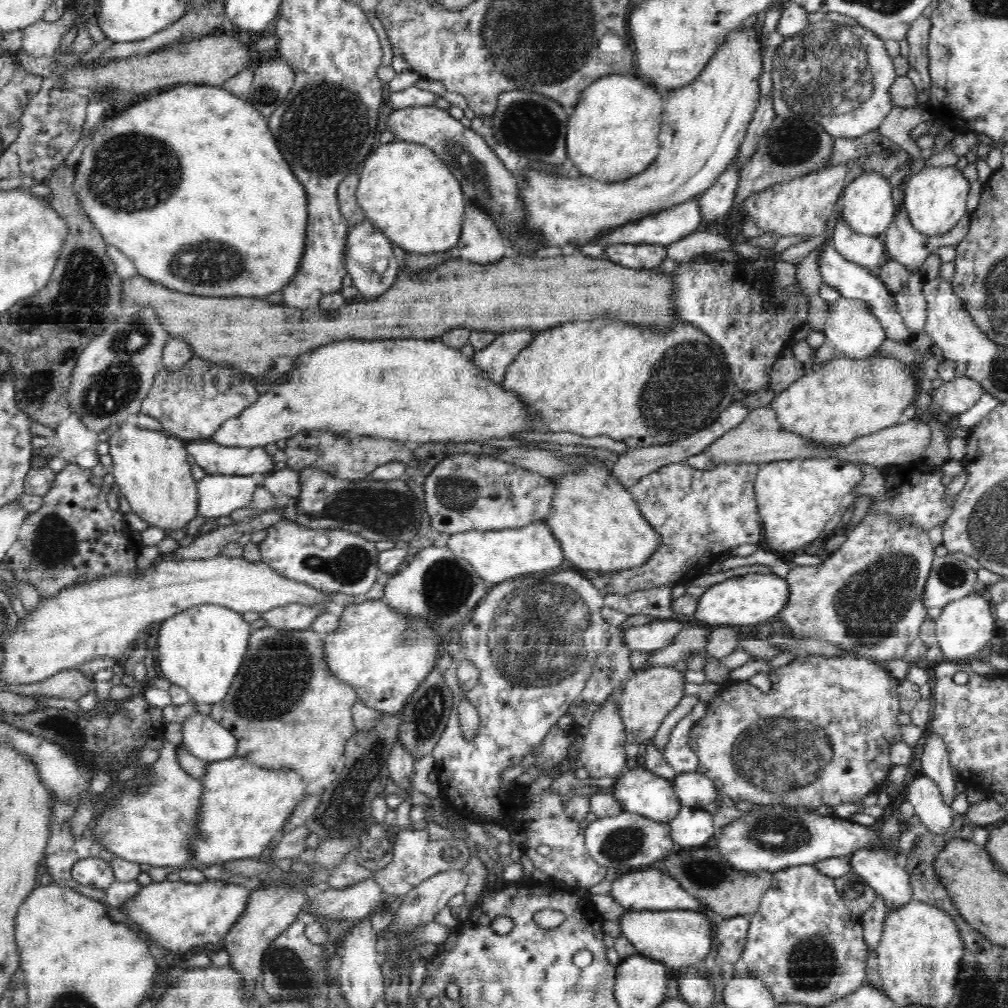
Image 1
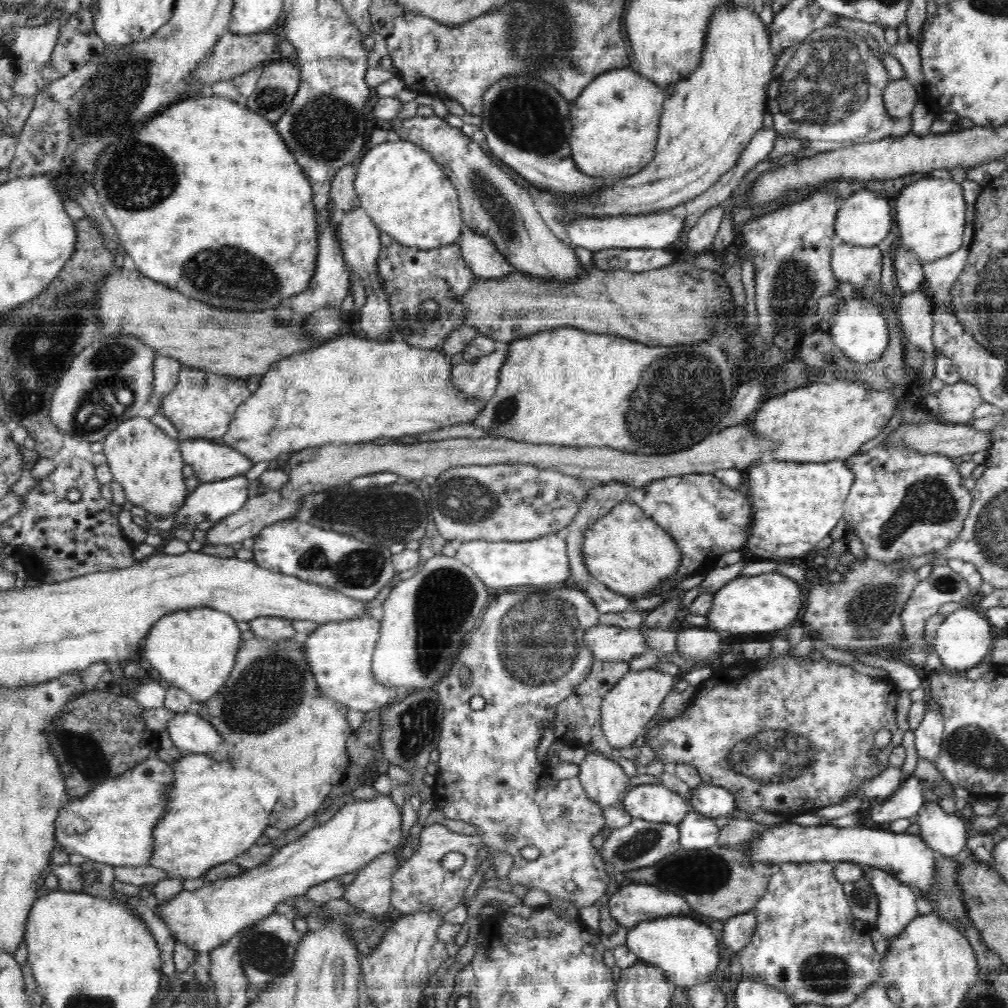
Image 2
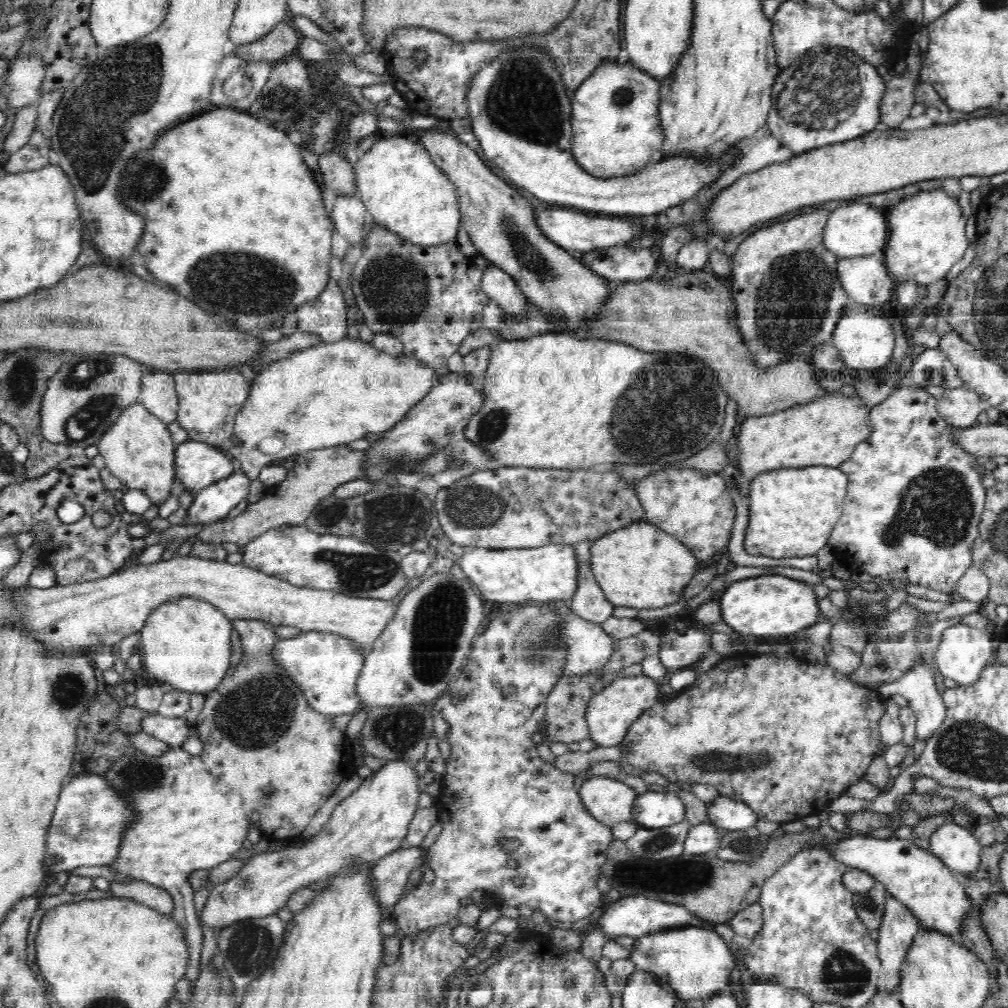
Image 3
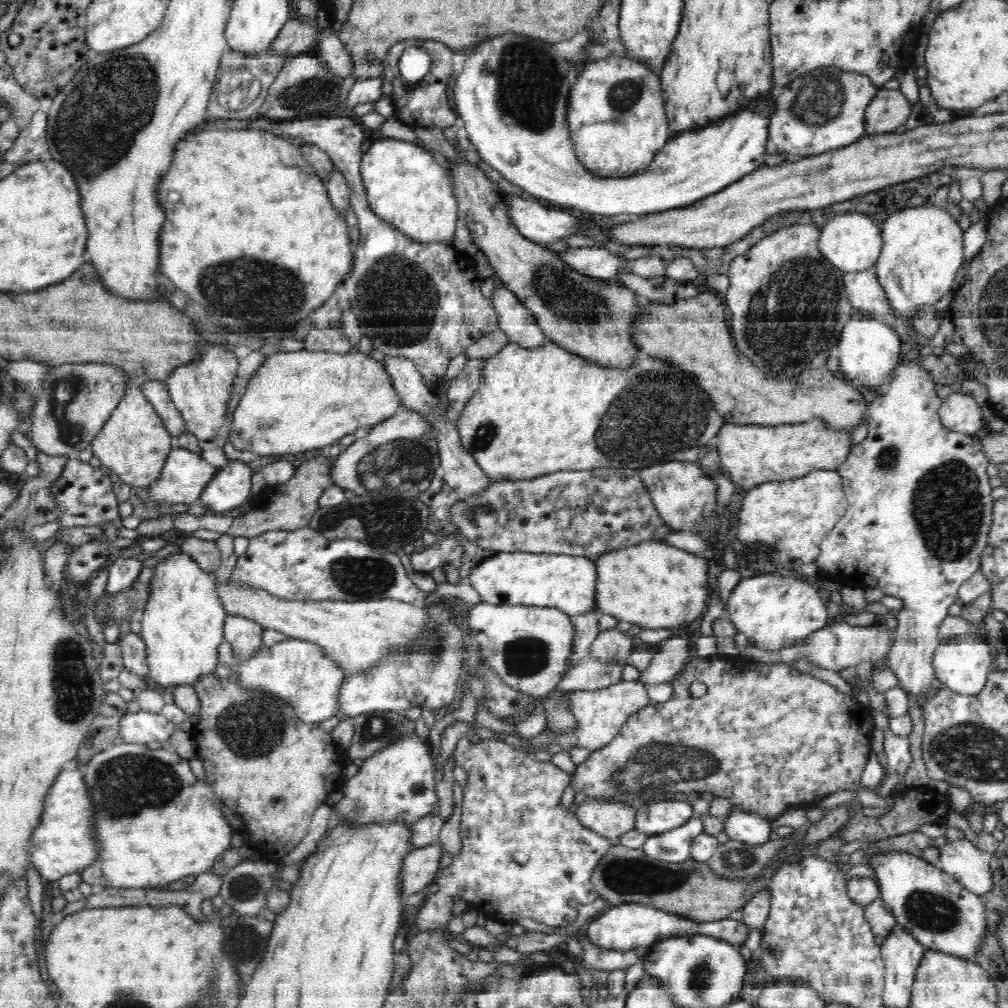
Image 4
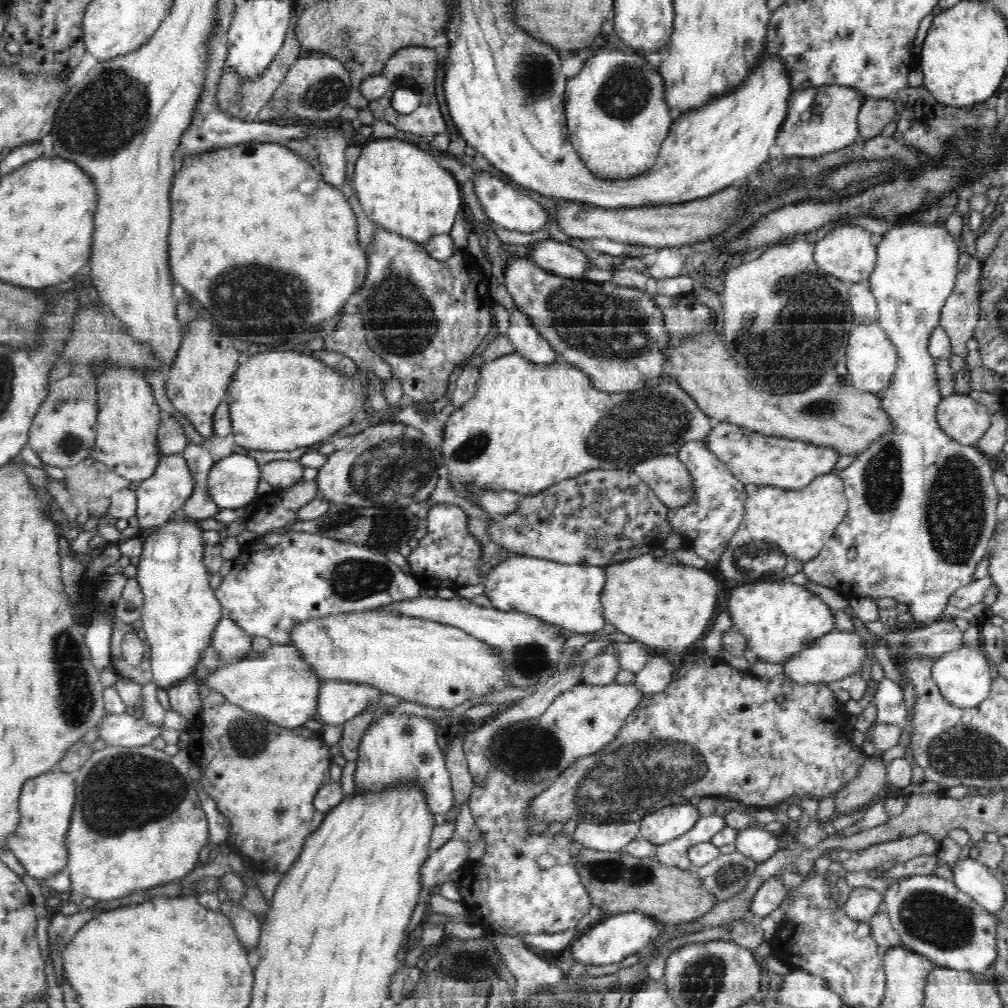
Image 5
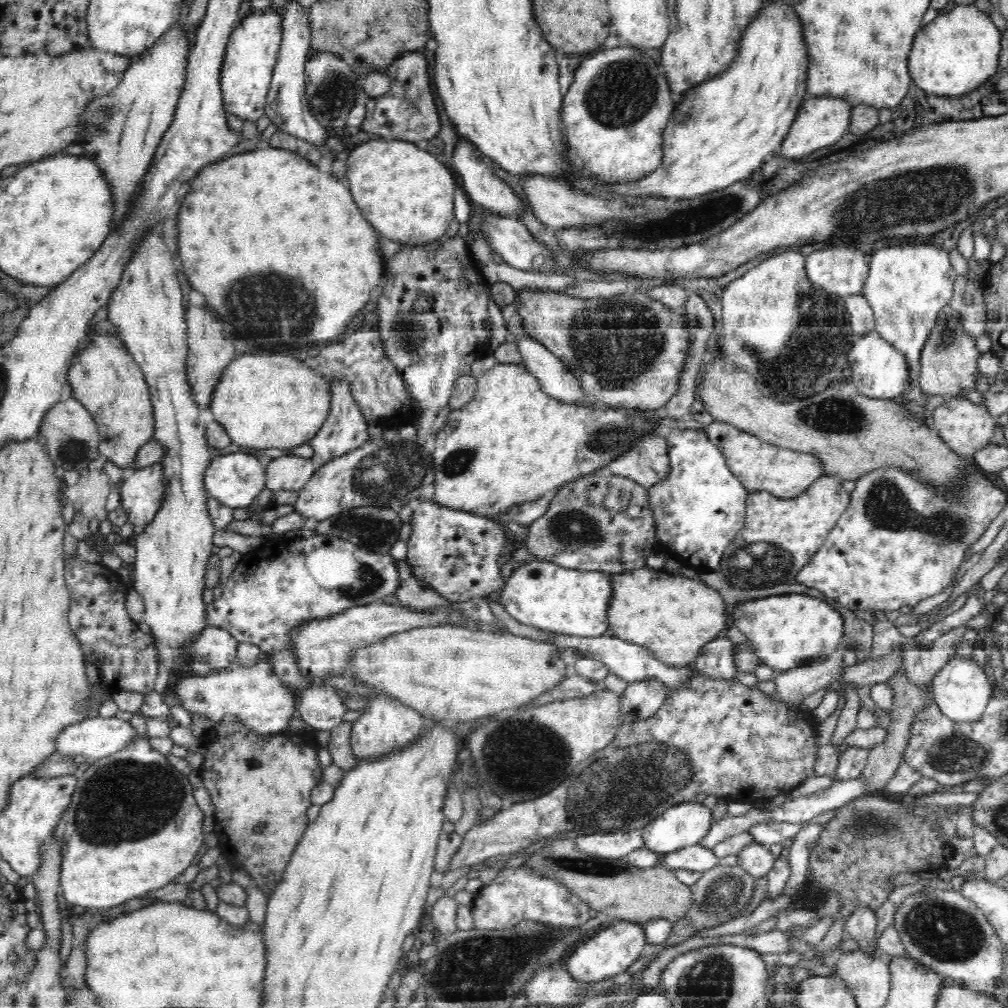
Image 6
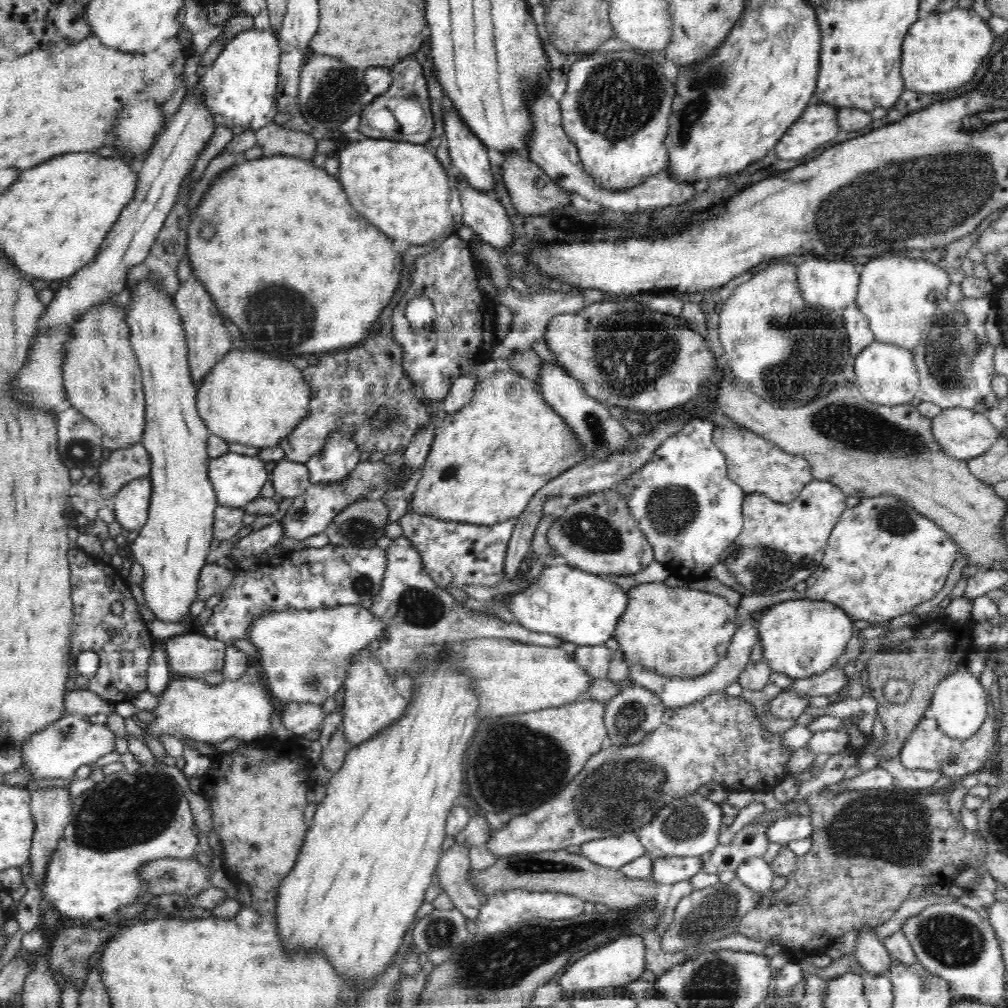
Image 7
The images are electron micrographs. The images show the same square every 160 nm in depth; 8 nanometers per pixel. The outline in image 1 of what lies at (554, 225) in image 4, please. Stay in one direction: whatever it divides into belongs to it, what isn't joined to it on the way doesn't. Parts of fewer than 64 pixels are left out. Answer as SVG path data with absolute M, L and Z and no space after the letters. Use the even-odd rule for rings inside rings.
M698 198L685 201L656 216L640 219L616 228L612 234L602 236L600 242L607 247L610 244L669 244L688 236L698 230L703 220L703 206Z

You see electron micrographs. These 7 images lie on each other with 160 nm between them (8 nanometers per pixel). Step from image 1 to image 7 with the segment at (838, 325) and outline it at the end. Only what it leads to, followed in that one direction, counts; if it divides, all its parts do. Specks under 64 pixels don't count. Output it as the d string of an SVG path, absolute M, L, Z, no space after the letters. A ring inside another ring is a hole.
M872 341L868 348L861 349L854 361L851 362L855 368L854 382L859 386L861 395L870 402L880 405L900 405L910 402L919 388L919 374L914 364L914 355L908 349L895 344L886 344L884 341Z

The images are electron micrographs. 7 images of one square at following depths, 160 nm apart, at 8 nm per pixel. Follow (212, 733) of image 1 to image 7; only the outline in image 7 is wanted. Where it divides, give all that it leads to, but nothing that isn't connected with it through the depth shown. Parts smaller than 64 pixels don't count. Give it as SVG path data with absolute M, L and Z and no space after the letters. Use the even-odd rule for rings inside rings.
M68 714L28 740L25 745L24 766L28 768L31 780L63 778L72 781L78 768L91 765L116 750L115 737L114 731L106 724L93 724L78 715Z

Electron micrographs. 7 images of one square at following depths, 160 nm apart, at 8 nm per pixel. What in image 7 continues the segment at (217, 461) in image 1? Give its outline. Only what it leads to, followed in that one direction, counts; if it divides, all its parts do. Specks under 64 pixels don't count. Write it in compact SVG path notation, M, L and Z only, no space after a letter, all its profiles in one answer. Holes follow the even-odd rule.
M150 476L128 482L115 494L115 521L126 530L140 530L147 521L151 504L152 483Z

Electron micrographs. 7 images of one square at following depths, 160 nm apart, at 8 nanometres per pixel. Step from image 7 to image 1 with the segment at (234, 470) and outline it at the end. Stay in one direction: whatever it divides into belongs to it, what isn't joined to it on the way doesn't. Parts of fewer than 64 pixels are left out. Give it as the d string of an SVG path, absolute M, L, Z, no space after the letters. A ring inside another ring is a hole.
M209 473L198 484L199 510L203 517L214 518L232 514L252 502L258 486L265 481L264 473L240 476L235 473Z

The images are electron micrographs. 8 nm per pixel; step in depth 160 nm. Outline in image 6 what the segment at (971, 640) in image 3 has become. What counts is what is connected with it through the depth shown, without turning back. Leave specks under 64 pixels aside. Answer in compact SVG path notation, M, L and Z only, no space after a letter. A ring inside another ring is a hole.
M954 656L941 668L933 679L933 700L950 720L974 721L985 712L988 701L994 695L994 688L987 676L987 670L968 657Z

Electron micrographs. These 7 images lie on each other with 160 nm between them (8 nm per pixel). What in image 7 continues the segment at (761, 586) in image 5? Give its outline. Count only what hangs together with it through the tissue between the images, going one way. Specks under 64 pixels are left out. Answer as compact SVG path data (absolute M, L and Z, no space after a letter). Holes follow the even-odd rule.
M801 599L788 600L769 605L756 616L756 631L763 652L763 660L770 665L774 673L784 674L792 680L821 674L835 666L845 652L848 642L853 638L853 621L842 608L824 600Z

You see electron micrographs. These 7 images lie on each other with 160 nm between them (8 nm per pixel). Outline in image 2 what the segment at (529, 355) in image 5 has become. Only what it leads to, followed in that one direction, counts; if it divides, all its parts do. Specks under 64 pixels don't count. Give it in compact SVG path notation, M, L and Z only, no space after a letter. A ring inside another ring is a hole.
M466 228L462 234L461 254L475 277L489 279L514 272L495 244L478 229Z

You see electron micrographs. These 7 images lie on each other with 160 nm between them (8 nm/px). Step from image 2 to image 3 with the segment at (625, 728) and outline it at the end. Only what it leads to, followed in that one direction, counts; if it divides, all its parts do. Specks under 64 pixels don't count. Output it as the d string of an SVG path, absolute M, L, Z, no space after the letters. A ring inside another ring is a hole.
M644 674L616 677L610 685L600 690L588 701L585 719L589 728L590 740L601 748L619 747L635 720L639 719L650 707L655 706L660 686L662 686L661 680L654 681Z

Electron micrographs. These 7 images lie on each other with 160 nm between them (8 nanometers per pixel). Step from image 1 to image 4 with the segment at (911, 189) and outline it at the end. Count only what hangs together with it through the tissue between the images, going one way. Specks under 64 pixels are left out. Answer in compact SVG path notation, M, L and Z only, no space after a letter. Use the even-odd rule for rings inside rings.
M934 205L910 206L910 208L902 209L889 216L881 229L883 246L878 261L875 263L877 279L895 316L901 318L901 322L907 328L912 328L912 318L916 316L916 308L934 306L946 292L953 290L952 284L964 262L964 230L946 209Z

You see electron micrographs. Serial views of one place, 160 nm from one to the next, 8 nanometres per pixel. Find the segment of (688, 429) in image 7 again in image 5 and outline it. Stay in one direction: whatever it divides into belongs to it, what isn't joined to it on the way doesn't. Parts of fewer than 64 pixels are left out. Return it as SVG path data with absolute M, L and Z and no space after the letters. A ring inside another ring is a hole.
M704 441L686 443L676 455L678 460L686 465L690 475L694 477L696 500L692 500L684 508L667 512L671 532L674 534L683 532L685 541L689 542L696 556L715 565L725 551L726 542L736 534L743 519L748 487L736 480L736 477L726 469L720 459L716 458Z

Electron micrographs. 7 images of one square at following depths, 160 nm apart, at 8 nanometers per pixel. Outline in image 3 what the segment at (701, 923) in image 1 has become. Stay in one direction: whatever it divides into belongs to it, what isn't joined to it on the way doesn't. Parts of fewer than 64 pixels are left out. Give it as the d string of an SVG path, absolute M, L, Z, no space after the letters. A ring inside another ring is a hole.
M696 925L645 933L635 940L629 958L637 969L662 978L664 985L684 1001L706 1000L714 992L728 990L730 974L735 966L729 944L718 933Z

